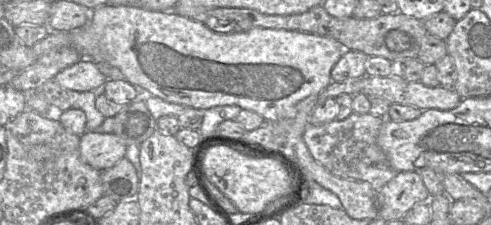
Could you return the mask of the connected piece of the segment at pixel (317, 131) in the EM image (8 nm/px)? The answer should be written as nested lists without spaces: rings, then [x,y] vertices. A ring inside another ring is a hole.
[[[353,112],[344,120],[336,119],[322,125],[309,124],[303,134],[303,140],[312,157],[331,174],[348,180],[368,182],[375,191],[379,191],[400,172],[391,167],[377,143],[380,128],[386,119],[370,113]]]

